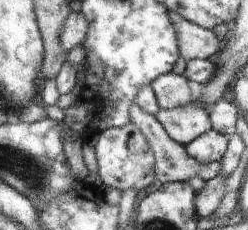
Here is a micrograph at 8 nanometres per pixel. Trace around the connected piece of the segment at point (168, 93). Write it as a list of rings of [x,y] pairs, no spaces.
[[[174,71],[160,75],[151,85],[160,108],[180,109],[192,101],[187,77]]]

